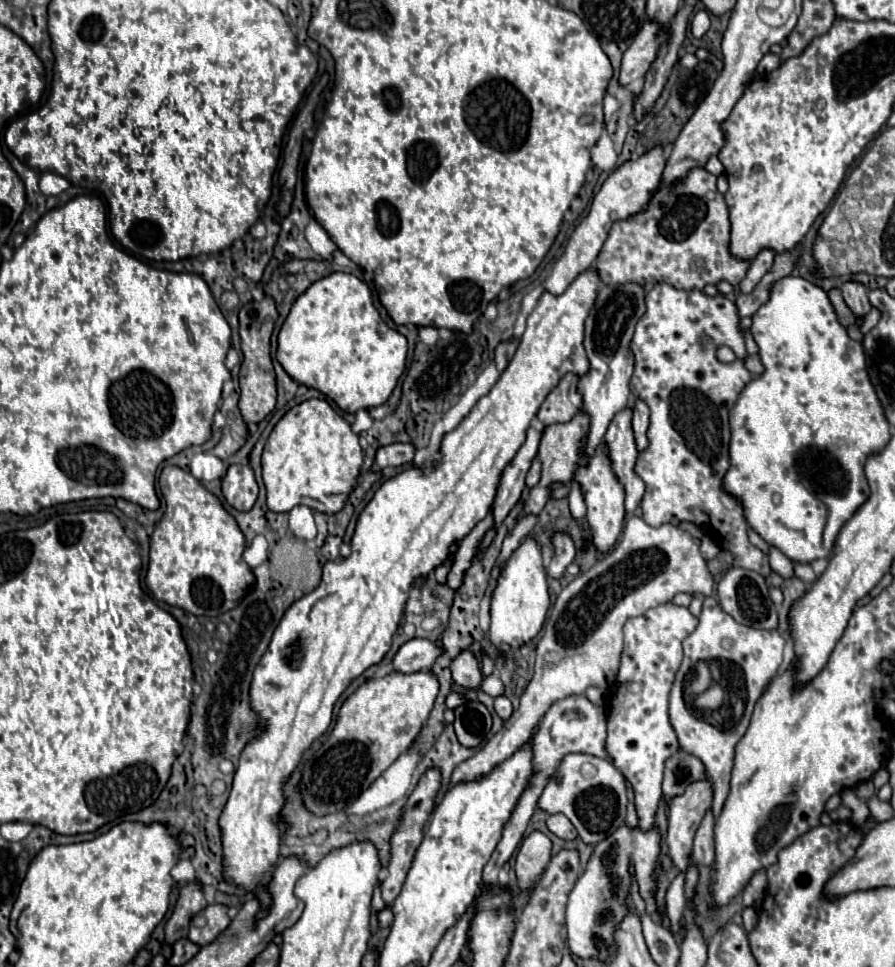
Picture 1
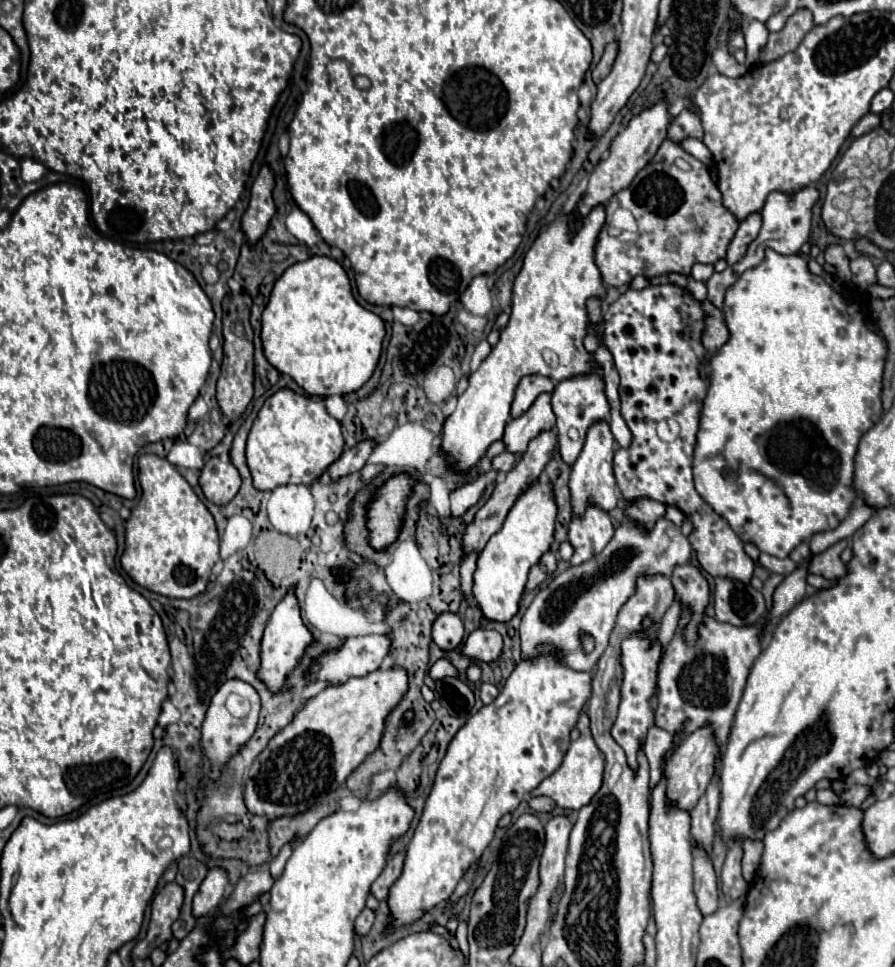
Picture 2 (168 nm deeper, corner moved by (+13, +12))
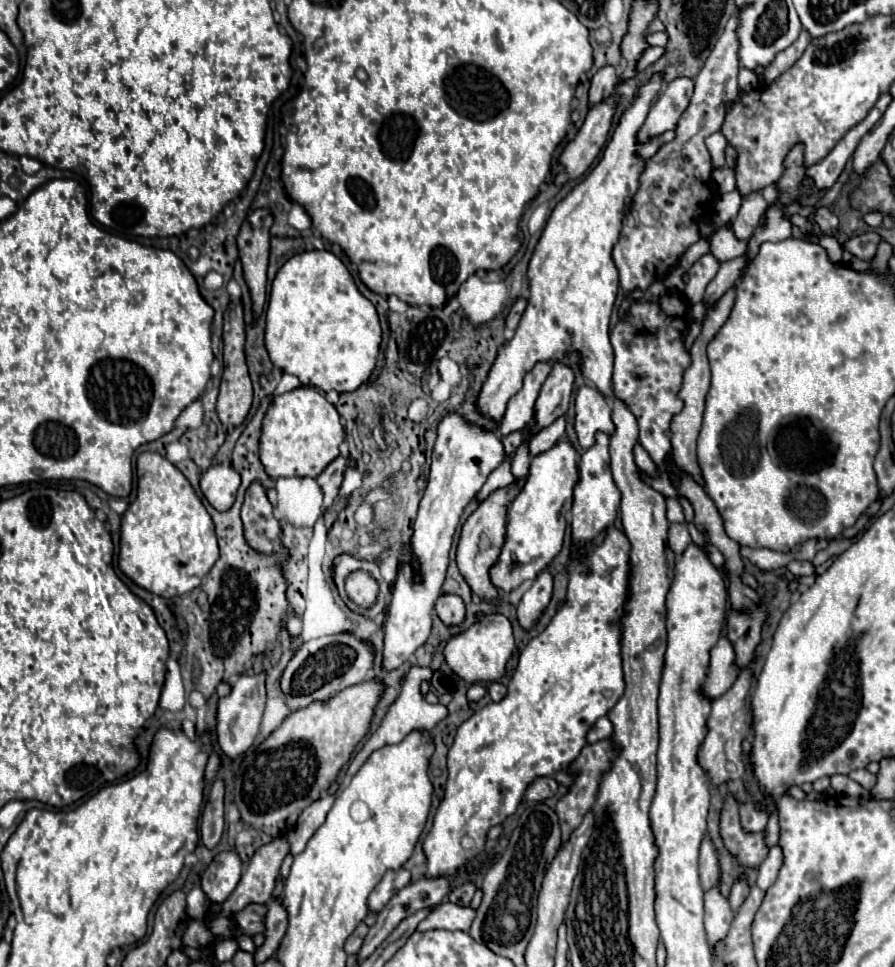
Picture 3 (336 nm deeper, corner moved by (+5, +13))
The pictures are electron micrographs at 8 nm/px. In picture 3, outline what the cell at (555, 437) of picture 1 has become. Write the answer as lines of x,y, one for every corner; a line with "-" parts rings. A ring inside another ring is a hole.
520,480
518,484
512,484
508,488
500,488
500,490
492,492
490,498
480,502
480,506
462,524
460,542
458,542
458,550
456,550
456,564
458,564
460,574
464,576
468,586
472,588
472,592
476,596
480,596
482,600
486,600
486,602
492,602
492,600
498,598
498,588
490,580
490,568
498,562
500,550
504,546
508,504
514,500
514,496
520,492
522,486
524,486
524,480

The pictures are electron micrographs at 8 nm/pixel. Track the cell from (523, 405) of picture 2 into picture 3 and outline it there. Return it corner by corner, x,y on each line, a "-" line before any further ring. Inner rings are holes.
536,364
526,376
524,376
524,386
520,388
518,394
514,394
508,404
506,404
506,412
504,418
498,424
498,432
502,436
512,434
522,430
528,422
532,422
534,418
534,402
538,398
538,392
546,380
546,376
550,374
550,364

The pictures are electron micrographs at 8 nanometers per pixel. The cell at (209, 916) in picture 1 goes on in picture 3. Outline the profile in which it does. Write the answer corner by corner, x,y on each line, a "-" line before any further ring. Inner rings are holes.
220,852
214,856
210,866
202,876
202,890
210,902
224,902
242,876
242,860
240,856
230,852

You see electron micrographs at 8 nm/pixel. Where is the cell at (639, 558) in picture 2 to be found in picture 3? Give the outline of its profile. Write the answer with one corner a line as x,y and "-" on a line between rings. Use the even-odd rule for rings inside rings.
670,524
670,540
668,540
668,544
674,550
674,554
682,554
684,548
690,542
692,542
692,538
690,538
690,534
688,534
684,524

